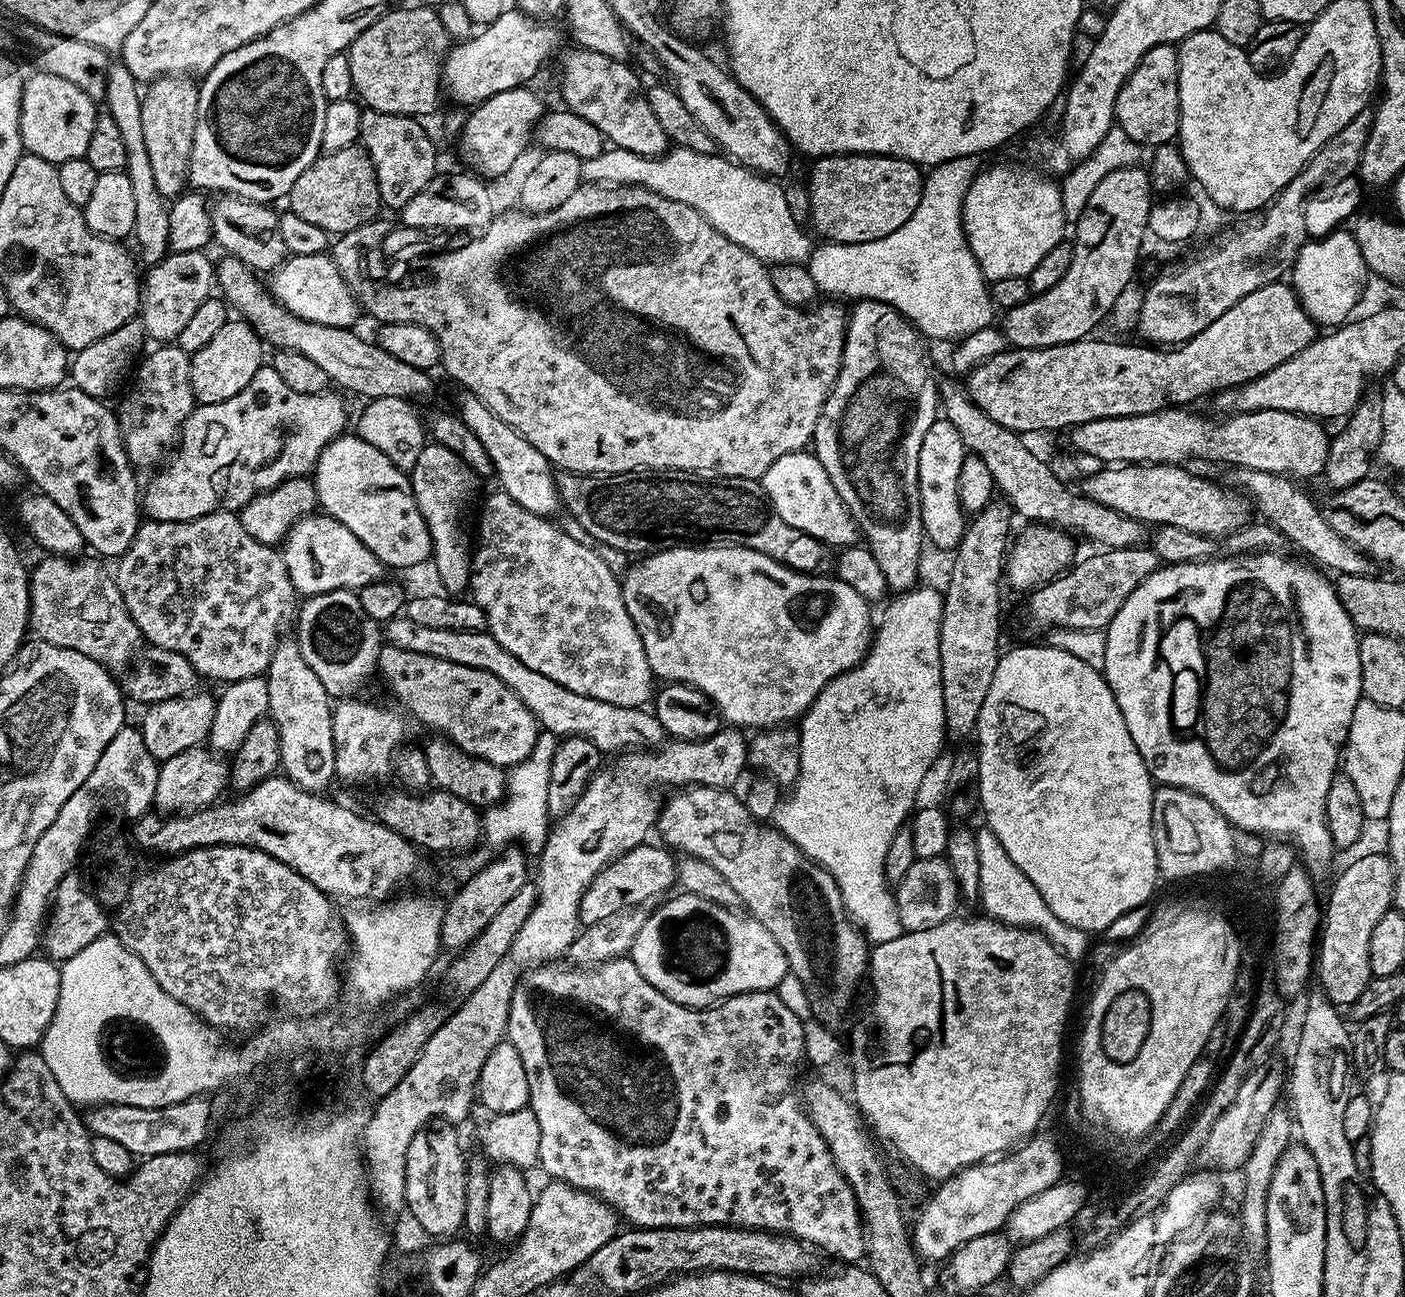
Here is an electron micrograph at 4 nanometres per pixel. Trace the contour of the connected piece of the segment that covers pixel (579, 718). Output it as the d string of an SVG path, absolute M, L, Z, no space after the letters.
M401 614L387 621L382 636L387 643L404 650L442 658L446 662L458 662L458 666L474 666L474 670L486 670L494 674L494 678L506 682L506 686L518 694L522 706L534 713L536 723L553 737L581 736L602 754L655 750L665 743L666 733L655 711L647 707L614 706L610 702L598 702L598 698L586 698L586 694L574 694L574 690L558 686L554 678L546 678L546 674L530 670L526 662L518 662L518 658L514 658L514 654L510 654L510 650L506 650L506 646L502 646L502 642L495 640L486 630L434 630L430 626L418 626L418 622L410 622L408 615Z

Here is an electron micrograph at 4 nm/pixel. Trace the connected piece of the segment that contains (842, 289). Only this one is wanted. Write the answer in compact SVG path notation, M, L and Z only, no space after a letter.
M982 154L978 155L962 155L960 158L951 159L949 162L933 165L925 175L922 194L919 198L918 206L915 207L914 214L898 228L894 230L893 234L888 234L884 238L876 239L874 242L864 243L834 243L832 241L825 241L817 243L812 250L811 255L806 261L808 273L814 279L815 286L819 293L830 294L832 298L840 298L836 296L846 296L849 300L867 299L882 301L886 305L892 305L895 309L903 314L909 321L912 322L913 327L923 337L927 339L934 338L936 340L952 340L951 342L960 340L969 335L972 331L980 330L993 323L993 316L996 314L995 305L992 302L988 282L984 275L981 274L981 268L978 266L977 259L974 258L973 252L969 248L969 244L964 234L964 219L963 207L966 192L969 190L974 178L980 171L983 171L984 160Z

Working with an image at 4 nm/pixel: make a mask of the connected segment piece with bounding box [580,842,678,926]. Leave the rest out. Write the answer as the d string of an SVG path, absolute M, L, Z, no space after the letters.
M642 843L601 869L580 899L581 925L602 922L602 918L610 918L610 914L623 912L625 908L647 905L651 896L663 897L663 892L677 883L677 857L667 847L656 844Z

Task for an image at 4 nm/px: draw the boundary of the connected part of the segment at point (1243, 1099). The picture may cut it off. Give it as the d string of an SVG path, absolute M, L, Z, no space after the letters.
M1272 1066L1265 1072L1264 1078L1254 1072L1252 1070L1245 1075L1233 1102L1218 1116L1218 1120L1211 1127L1210 1134L1207 1135L1206 1142L1197 1152L1197 1163L1203 1169L1215 1172L1239 1171L1249 1157L1250 1150L1253 1149L1253 1144L1257 1141L1266 1118L1277 1107L1278 1096L1280 1094L1281 1097L1284 1088L1284 1070L1278 1066Z

